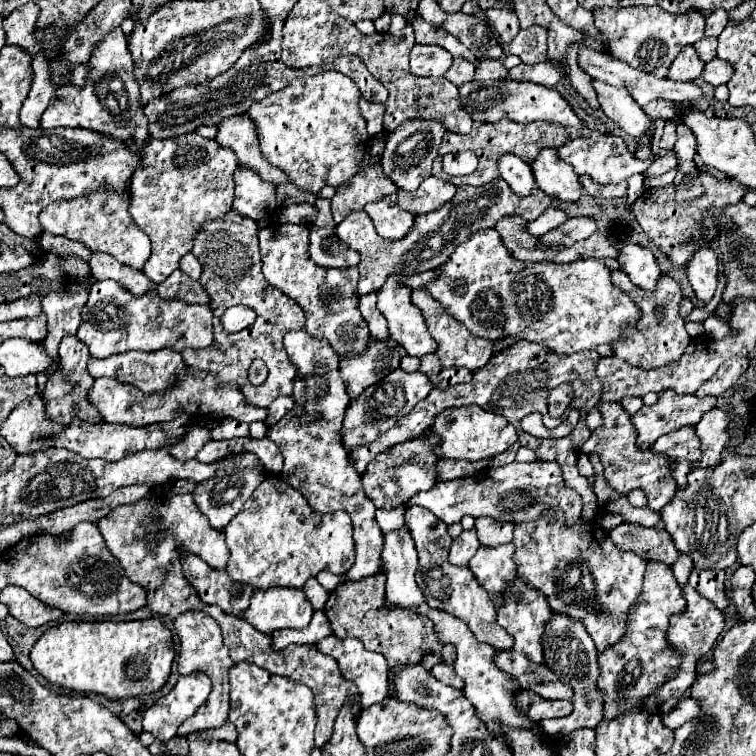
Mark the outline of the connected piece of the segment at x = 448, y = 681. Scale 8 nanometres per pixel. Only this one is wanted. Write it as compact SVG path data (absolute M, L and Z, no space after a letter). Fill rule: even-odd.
M444 662L436 664L436 668L432 668L432 674L436 676L436 680L444 682L446 686L452 686L452 688L458 688L458 690L464 688L464 682L460 680L460 676L454 674L454 670L448 664L444 664Z

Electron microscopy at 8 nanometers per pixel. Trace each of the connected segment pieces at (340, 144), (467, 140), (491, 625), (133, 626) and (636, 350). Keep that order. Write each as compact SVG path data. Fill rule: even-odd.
M322 72L316 76L306 76L304 80L292 80L286 88L274 92L262 102L252 104L244 116L248 116L256 124L260 150L272 166L282 168L288 178L300 188L308 192L320 192L324 186L340 186L344 180L352 178L358 172L358 164L368 148L366 122L358 110L360 90L352 80L340 72Z
M500 120L500 124L474 124L470 134L464 136L456 136L452 132L446 132L442 138L442 144L438 148L438 156L434 160L434 168L432 168L432 176L442 178L454 186L482 186L492 182L492 172L496 172L498 166L498 158L502 154L514 154L518 158L522 158L524 162L532 164L536 160L536 156L540 154L540 150L544 148L558 148L558 144L566 144L570 140L566 128L562 124L552 124L552 122L528 122L528 124L520 124L520 122L510 122L510 120ZM460 150L472 150L478 156L478 168L470 174L470 176L444 176L442 170L442 156L448 152L460 152Z
M410 506L406 510L406 528L410 530L416 542L416 550L420 558L416 582L422 588L428 606L464 620L466 626L480 642L488 642L496 650L510 650L514 640L504 632L504 628L496 624L496 606L490 600L488 592L478 584L478 580L472 576L472 572L466 566L452 566L448 562L448 550L450 550L452 538L446 532L446 524L436 520L436 516L424 510L422 506Z
M158 620L64 622L48 628L30 652L34 668L52 684L74 692L96 692L110 700L160 690L172 670L172 632Z
M616 270L616 272L612 272L612 282L618 288L624 288L624 292L628 292L628 296L632 296L632 300L636 300L636 304L640 304L640 308L642 308L642 320L636 326L636 332L632 332L632 336L624 336L624 340L618 340L616 344L612 344L614 354L642 370L652 370L652 368L660 368L664 364L676 362L686 352L686 346L690 342L690 336L684 328L684 320L678 314L682 292L680 292L680 286L676 284L676 280L668 280L668 276L662 276L656 292L644 292L642 288L636 288L622 270ZM656 308L662 310L662 316L656 316Z

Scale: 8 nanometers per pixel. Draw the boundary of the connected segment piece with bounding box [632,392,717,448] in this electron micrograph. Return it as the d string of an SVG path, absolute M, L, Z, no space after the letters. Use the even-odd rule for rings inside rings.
M674 392L660 394L654 406L642 406L632 414L632 424L638 430L638 448L650 448L666 432L674 432L682 426L696 426L704 412L716 407L714 396L676 396Z

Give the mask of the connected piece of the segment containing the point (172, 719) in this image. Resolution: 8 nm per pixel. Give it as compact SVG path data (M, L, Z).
M194 672L190 676L182 676L170 694L158 698L154 706L146 710L144 730L162 742L174 738L178 726L190 718L200 704L204 704L210 690L212 682L206 674Z

